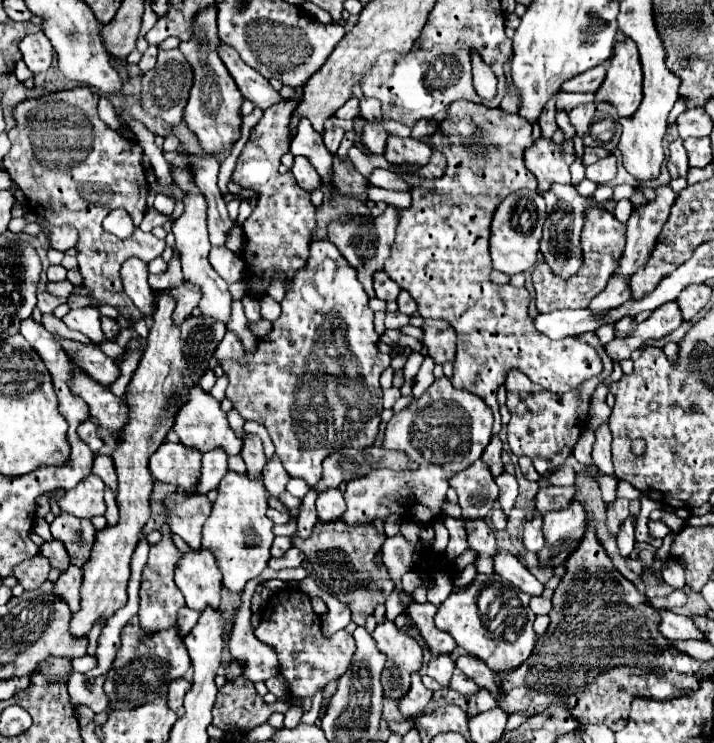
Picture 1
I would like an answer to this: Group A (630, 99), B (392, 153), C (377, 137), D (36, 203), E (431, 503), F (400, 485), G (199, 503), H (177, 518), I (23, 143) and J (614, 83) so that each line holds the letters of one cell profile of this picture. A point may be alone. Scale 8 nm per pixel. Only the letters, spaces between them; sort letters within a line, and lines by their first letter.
A J
B
C
D I
E F
G H

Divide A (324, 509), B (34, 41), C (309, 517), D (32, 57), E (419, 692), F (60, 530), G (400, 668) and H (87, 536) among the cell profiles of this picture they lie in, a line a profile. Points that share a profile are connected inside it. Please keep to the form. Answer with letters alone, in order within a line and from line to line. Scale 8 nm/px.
A
B D
C
E
F H
G

